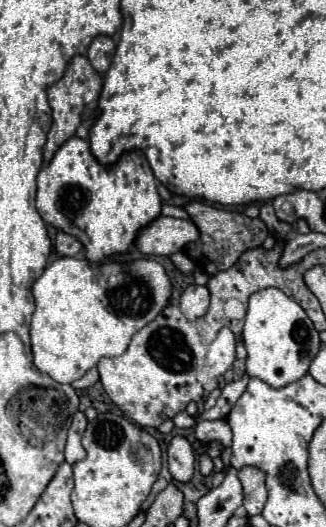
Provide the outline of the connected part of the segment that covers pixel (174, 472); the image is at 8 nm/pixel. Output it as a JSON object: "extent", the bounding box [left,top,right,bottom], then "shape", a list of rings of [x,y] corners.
{"extent":[169,436,195,482],"shape":[[[175,436],[169,444],[169,472],[177,482],[189,482],[193,478],[193,470],[195,470],[195,458],[193,458],[193,448],[191,444],[181,438]]]}

